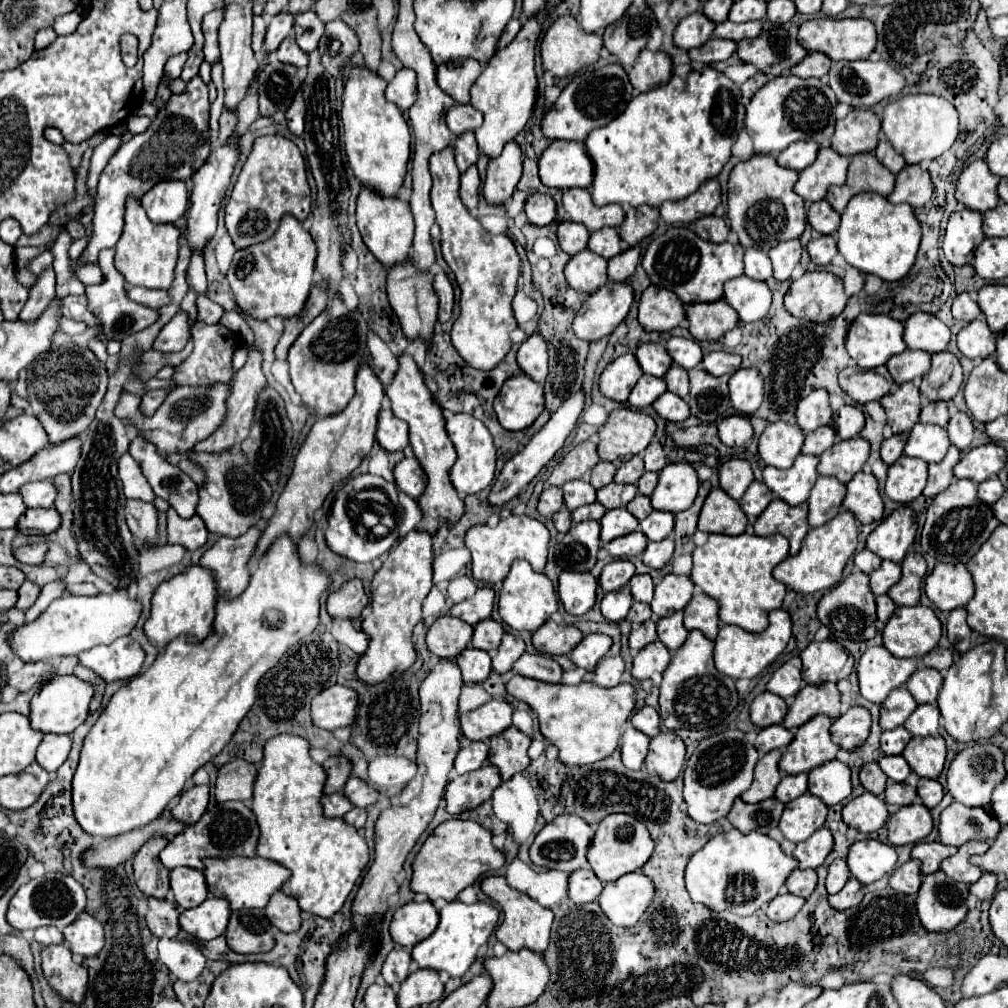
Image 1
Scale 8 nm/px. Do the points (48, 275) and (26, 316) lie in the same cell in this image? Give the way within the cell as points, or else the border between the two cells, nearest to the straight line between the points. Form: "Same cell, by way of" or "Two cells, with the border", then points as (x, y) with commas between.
Same cell, by way of (40, 305)

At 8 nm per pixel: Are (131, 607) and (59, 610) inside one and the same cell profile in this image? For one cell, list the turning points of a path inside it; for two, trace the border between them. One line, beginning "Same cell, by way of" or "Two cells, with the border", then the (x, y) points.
Same cell, by way of (95, 609)

